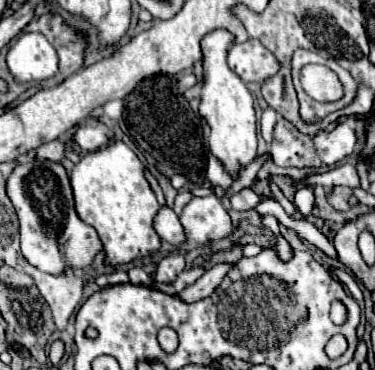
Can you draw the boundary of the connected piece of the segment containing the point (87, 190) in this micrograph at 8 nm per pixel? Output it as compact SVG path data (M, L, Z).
M111 141L109 145L83 155L81 161L73 165L69 179L77 215L97 229L97 235L101 237L105 265L131 263L159 251L161 237L157 237L157 231L153 229L153 217L157 217L159 203L145 179L143 163L123 141Z

